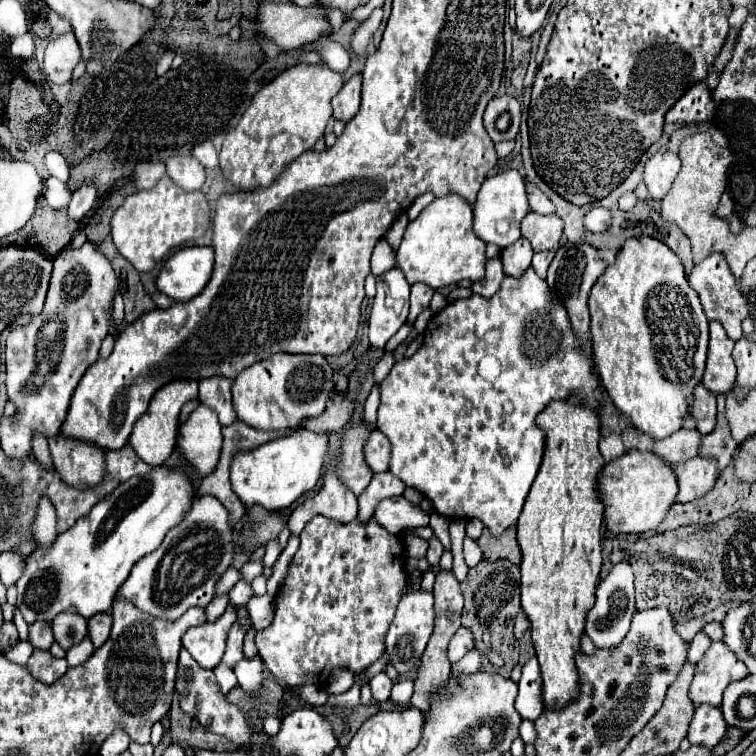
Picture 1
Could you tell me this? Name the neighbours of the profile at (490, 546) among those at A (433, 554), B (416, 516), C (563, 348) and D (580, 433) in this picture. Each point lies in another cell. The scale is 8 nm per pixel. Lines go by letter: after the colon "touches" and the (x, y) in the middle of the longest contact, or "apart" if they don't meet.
A: apart
B: apart
C: touches (500, 533)
D: touches (518, 544)

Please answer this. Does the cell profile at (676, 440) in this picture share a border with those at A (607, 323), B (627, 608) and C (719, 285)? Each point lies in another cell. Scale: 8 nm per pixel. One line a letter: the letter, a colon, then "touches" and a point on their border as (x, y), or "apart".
A: touches (668, 435)
B: apart
C: apart

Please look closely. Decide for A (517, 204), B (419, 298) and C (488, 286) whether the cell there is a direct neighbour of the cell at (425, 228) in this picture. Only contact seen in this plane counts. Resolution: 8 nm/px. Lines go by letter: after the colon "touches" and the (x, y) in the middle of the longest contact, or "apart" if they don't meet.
A: touches (474, 229)
B: touches (424, 284)
C: touches (483, 274)

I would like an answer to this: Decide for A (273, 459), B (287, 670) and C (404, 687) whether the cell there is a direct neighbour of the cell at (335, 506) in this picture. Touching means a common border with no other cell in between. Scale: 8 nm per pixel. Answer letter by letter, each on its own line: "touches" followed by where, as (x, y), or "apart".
A: touches (325, 469)
B: touches (326, 518)
C: apart

